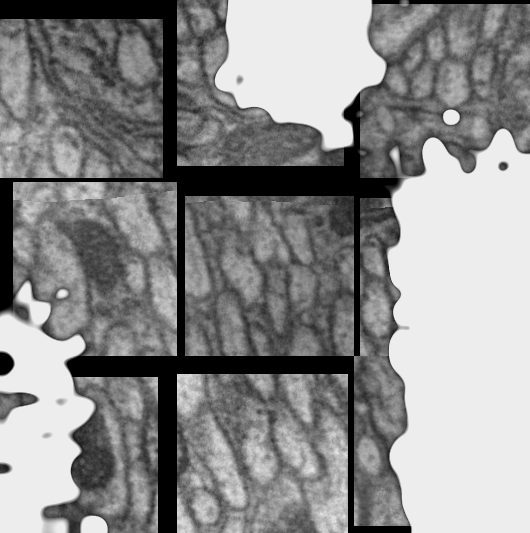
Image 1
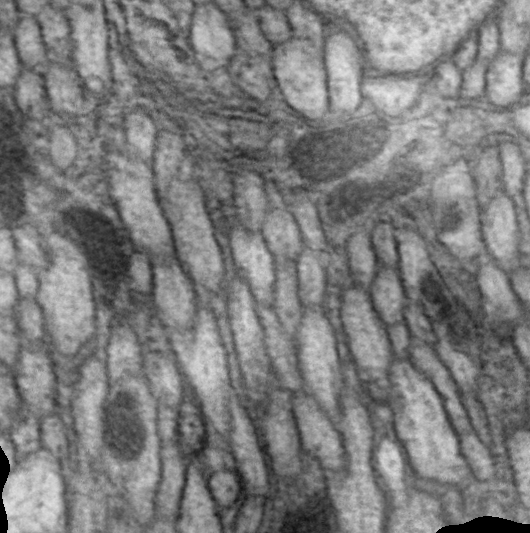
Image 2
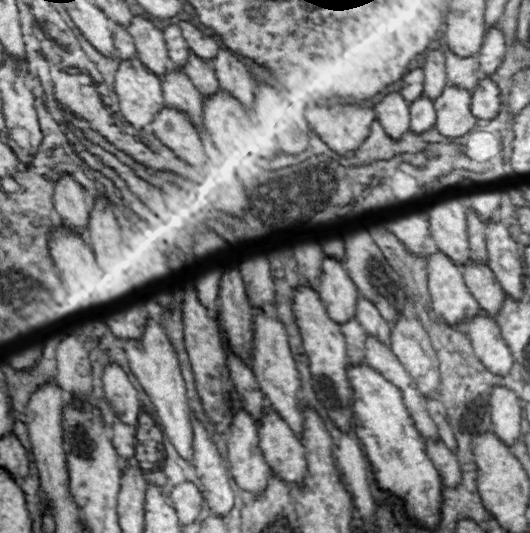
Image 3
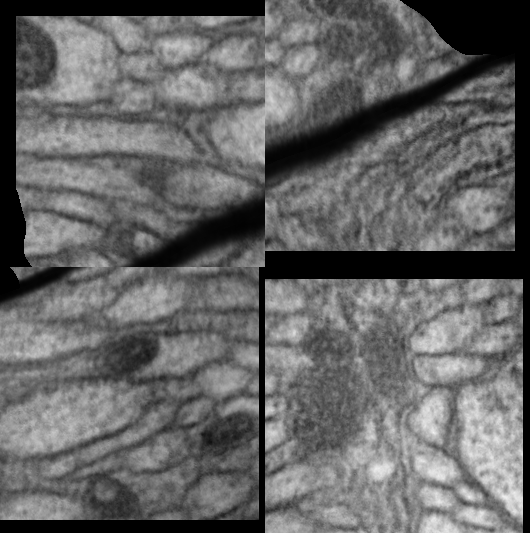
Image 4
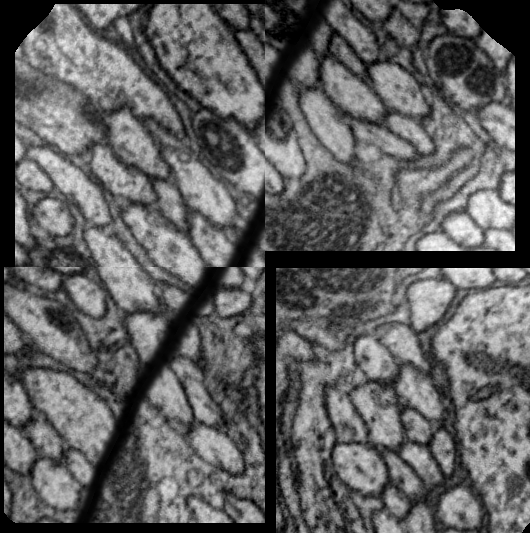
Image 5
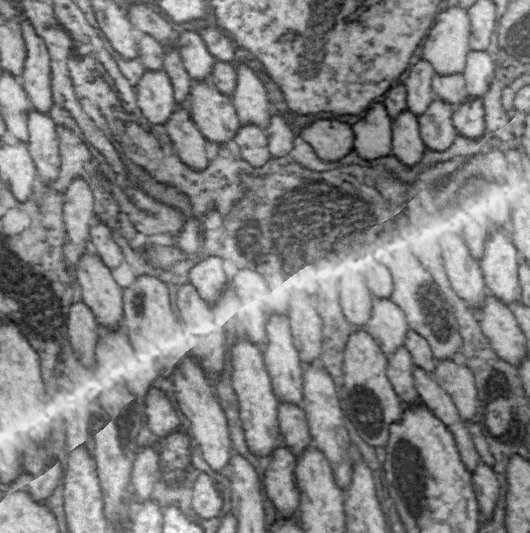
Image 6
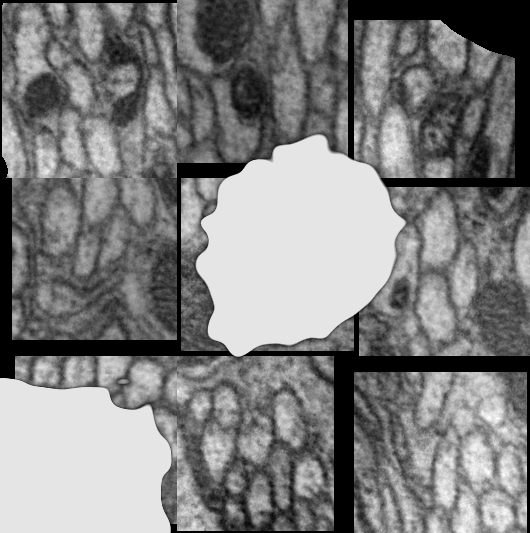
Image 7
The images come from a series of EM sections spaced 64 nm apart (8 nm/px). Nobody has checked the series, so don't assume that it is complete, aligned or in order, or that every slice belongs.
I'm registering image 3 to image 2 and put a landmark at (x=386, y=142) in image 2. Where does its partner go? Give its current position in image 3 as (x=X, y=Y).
(x=342, y=180)

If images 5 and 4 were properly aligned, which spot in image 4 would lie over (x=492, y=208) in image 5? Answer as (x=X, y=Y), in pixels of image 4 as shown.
(x=433, y=531)

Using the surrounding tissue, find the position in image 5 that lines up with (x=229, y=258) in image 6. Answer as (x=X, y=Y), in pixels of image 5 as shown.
(x=252, y=288)

